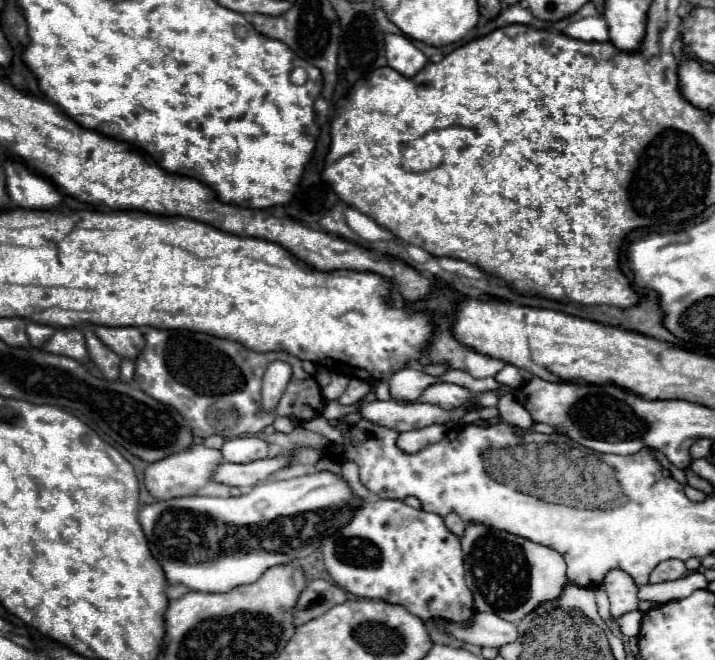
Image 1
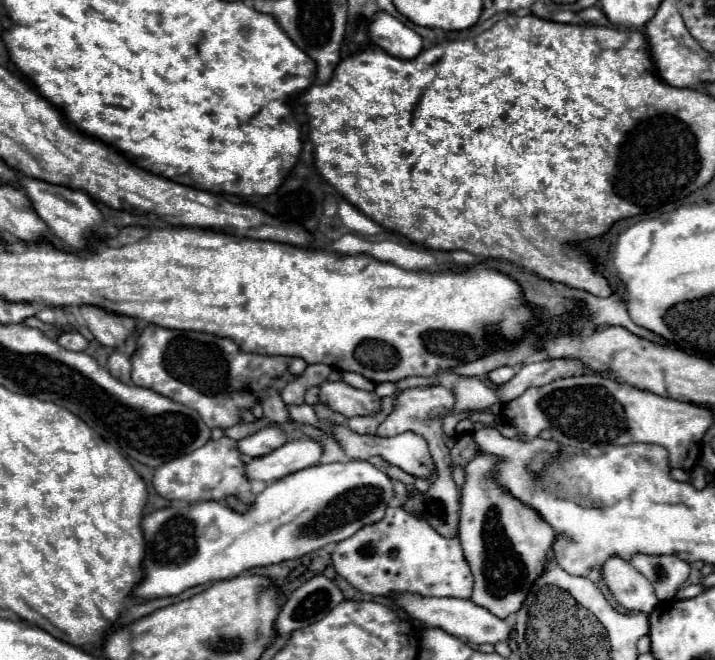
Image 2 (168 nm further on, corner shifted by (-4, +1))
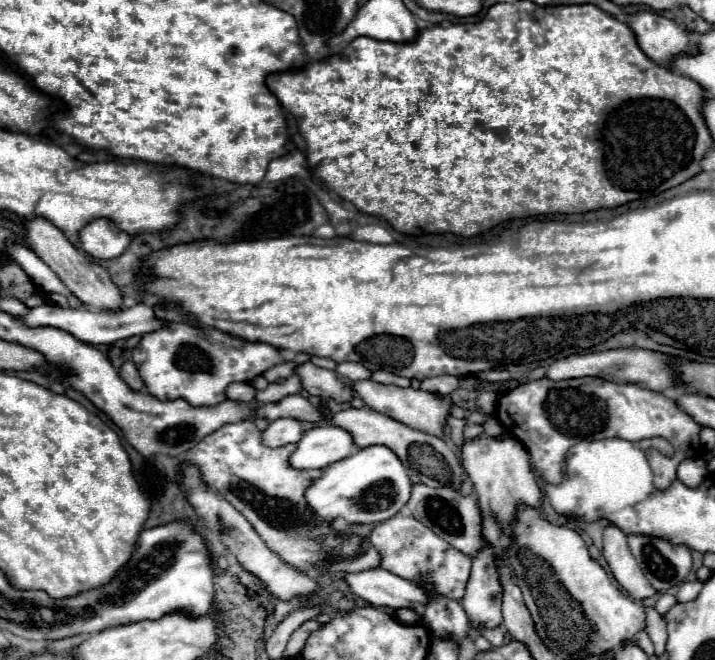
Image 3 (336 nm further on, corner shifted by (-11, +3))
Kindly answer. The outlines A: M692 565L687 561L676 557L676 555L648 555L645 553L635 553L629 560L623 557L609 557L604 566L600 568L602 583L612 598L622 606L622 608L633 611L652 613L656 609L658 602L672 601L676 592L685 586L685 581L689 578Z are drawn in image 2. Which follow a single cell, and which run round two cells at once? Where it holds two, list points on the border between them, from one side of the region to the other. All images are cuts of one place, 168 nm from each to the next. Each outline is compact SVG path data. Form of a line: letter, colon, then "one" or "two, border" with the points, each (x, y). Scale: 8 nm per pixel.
A: two, border (629, 560), (652, 586), (655, 596), (659, 601)

